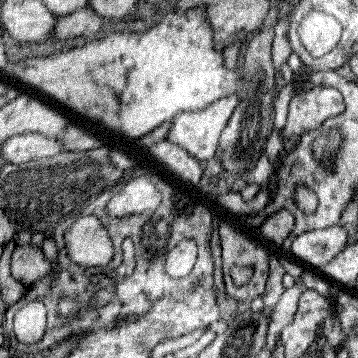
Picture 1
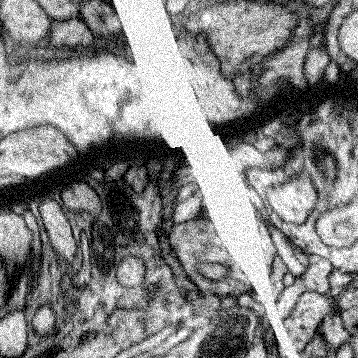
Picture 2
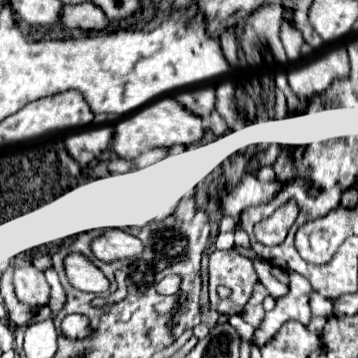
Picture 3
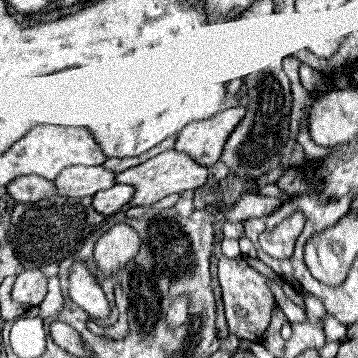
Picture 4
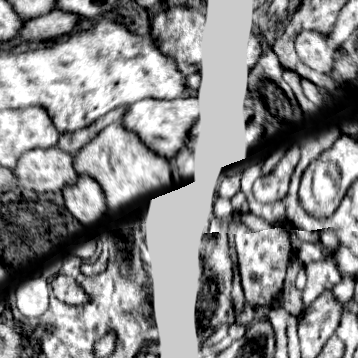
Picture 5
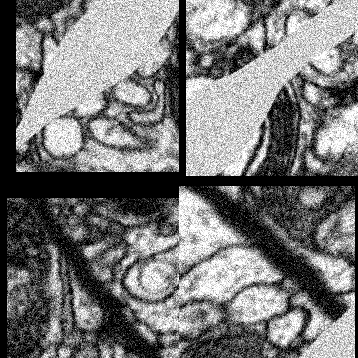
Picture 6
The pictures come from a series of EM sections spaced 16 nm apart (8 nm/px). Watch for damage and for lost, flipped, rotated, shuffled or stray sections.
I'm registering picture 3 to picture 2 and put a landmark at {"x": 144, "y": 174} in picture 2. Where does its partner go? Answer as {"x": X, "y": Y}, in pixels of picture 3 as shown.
{"x": 192, "y": 206}

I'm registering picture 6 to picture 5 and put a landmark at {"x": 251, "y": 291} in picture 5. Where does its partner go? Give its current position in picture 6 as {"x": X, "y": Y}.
{"x": 80, "y": 316}

